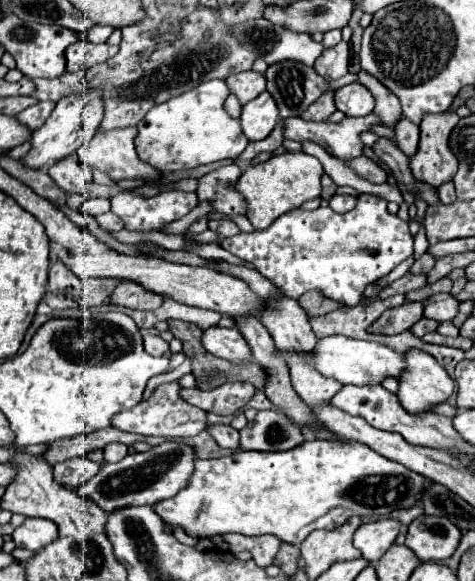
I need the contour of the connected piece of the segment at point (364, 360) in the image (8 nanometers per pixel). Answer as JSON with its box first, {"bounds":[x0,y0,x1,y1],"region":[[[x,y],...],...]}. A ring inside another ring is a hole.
{"bounds":[310,335,406,385],"region":[[[332,335],[332,337],[320,339],[316,345],[316,351],[314,351],[314,359],[310,359],[310,361],[322,375],[334,377],[344,385],[380,385],[386,377],[400,379],[406,369],[402,353],[396,353],[382,343],[348,339],[342,335]]]}

